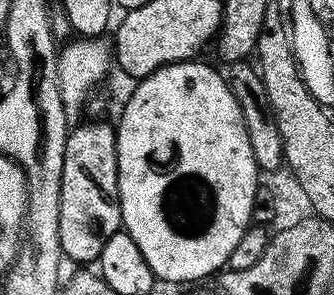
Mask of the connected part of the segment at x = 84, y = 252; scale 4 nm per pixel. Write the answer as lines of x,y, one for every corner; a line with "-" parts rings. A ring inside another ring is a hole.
95,118
92,124
79,122
68,131
65,142
65,154
61,162
61,218
59,219
59,237
61,250
69,261
76,260
76,265
87,266
98,261
105,242
114,232
120,231
123,212
119,209
119,163
117,162
117,128
114,123
106,124

